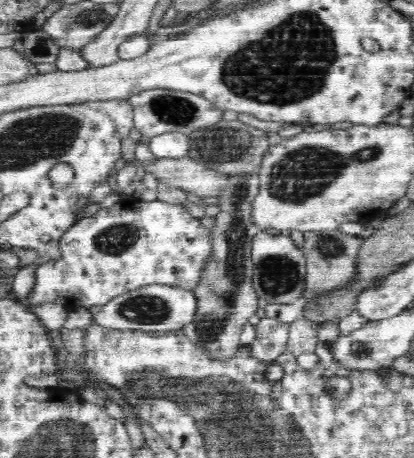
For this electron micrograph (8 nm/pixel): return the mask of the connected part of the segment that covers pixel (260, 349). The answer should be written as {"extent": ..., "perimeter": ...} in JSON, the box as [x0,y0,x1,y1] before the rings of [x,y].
{"extent":[250,319,290,363],"perimeter":[[[260,319],[255,326],[256,340],[250,344],[250,353],[264,363],[274,362],[287,349],[290,324],[274,319]]]}

